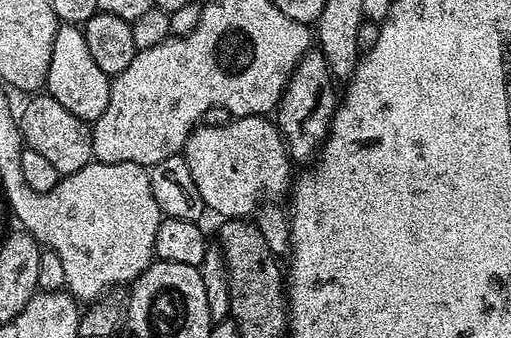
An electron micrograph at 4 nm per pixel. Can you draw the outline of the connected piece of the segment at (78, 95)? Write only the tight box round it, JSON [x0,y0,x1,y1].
[45,23,111,125]

